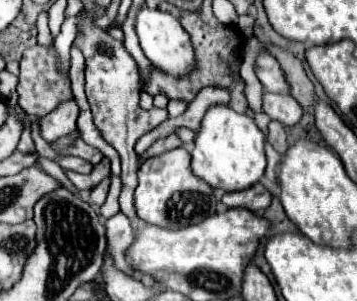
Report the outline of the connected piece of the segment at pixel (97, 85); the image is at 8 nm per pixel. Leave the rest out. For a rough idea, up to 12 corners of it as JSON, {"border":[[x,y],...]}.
{"border":[[95,19],[85,55],[93,121],[121,159],[121,211],[137,229],[135,141],[167,119],[139,107],[135,59]]}

